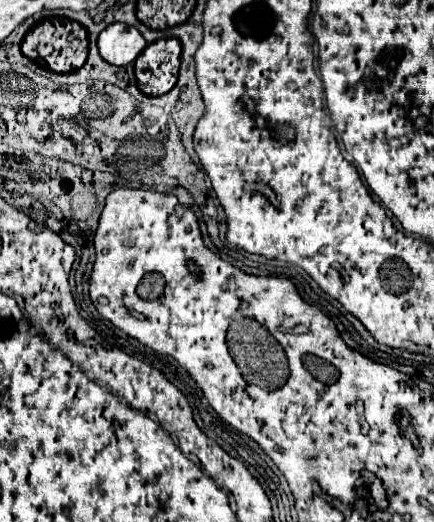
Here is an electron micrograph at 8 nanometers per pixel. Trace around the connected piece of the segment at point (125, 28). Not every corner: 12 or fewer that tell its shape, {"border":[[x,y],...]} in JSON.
{"border":[[125,23],[109,25],[97,39],[111,65],[133,63],[149,45]]}

